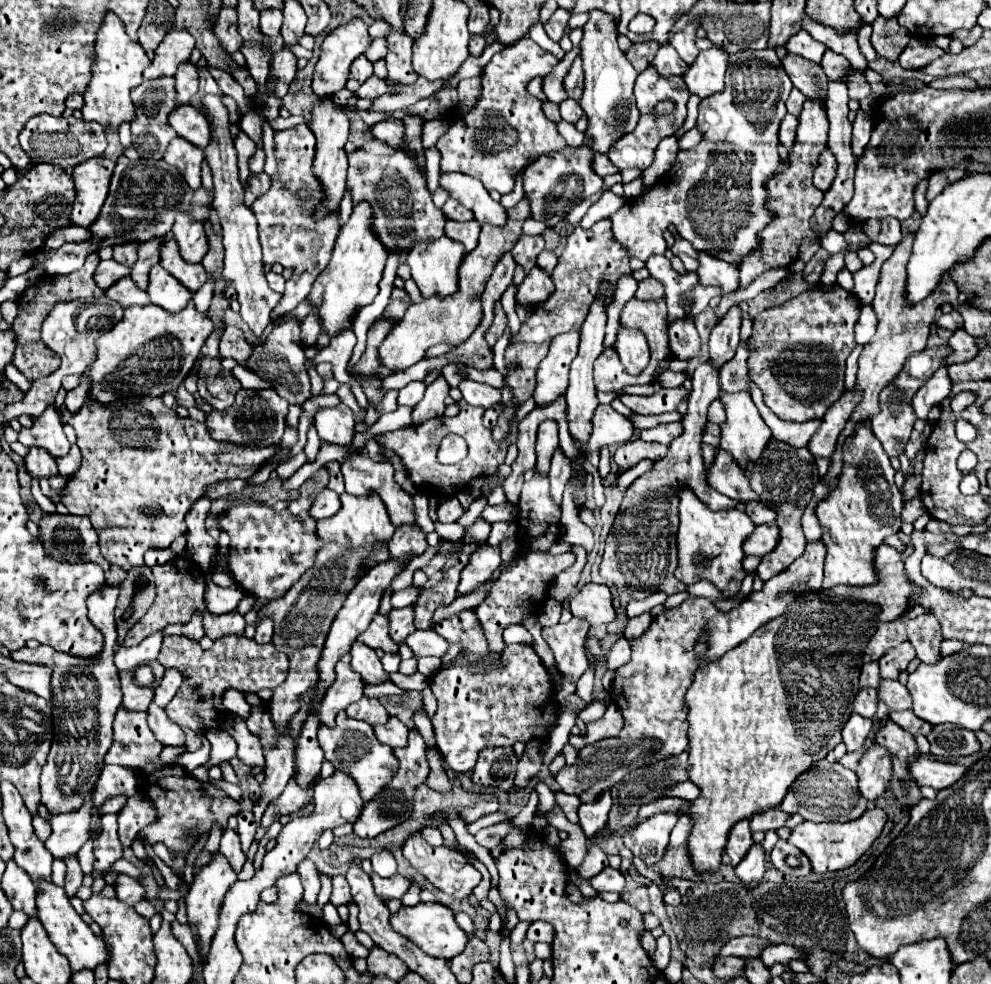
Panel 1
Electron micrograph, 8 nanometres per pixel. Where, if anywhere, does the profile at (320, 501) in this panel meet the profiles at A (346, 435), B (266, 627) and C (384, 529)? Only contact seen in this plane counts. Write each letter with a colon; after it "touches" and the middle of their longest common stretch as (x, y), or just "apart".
A: apart
B: apart
C: touches (333, 514)

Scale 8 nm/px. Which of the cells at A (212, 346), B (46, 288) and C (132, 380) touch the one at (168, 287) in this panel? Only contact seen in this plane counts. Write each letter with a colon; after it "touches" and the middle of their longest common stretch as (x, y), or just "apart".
A: apart
B: apart
C: touches (169, 311)

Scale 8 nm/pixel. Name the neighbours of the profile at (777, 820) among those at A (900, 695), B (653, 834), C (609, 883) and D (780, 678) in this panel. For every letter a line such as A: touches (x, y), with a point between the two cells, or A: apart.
A: apart
B: apart
C: apart
D: touches (763, 811)

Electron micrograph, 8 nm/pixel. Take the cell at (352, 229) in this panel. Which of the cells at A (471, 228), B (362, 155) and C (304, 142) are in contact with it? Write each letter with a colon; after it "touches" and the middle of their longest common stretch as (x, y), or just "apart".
A: apart
B: touches (371, 226)
C: touches (326, 265)

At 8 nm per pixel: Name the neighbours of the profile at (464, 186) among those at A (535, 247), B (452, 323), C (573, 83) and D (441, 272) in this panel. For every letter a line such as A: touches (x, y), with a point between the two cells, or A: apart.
A: apart
B: touches (496, 225)
C: apart
D: apart

